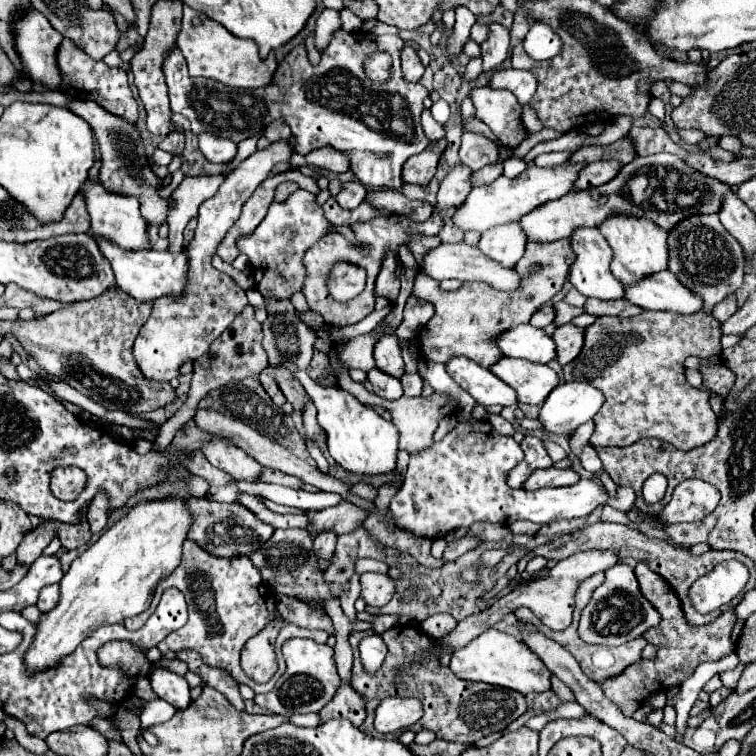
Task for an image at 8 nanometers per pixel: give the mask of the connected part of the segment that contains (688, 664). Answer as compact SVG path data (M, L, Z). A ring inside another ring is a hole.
M641 561L635 567L635 575L639 579L641 593L659 611L661 625L657 625L657 627L653 627L653 629L643 633L647 643L657 647L657 653L655 653L655 657L651 661L637 661L637 663L629 665L617 677L609 677L609 679L599 681L599 687L603 689L603 693L613 703L617 703L617 707L621 709L621 713L625 717L631 717L637 711L637 707L641 707L649 699L649 695L667 691L671 687L679 687L687 677L691 677L695 673L699 663L703 663L703 661L719 661L721 657L731 653L735 649L735 645L731 641L731 629L733 629L733 625L737 621L735 609L729 609L729 611L721 613L715 621L711 621L709 625L691 627L687 623L687 619L685 619L685 613L681 609L681 601L679 601L677 593L673 591L673 587L661 575L651 571L649 565L641 563ZM613 689L625 689L625 691L613 691Z

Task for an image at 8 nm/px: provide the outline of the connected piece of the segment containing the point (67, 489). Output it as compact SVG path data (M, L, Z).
M58 467L51 475L51 493L61 501L73 501L83 491L86 481L87 476L80 468Z

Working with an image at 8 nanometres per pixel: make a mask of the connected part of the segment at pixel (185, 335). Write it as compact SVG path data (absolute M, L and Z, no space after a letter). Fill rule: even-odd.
M289 139L275 141L267 149L255 151L235 171L231 171L227 175L227 179L221 183L221 187L217 189L217 193L199 207L195 239L191 241L191 245L185 251L189 255L189 267L191 267L185 295L175 301L157 299L157 303L153 303L153 311L151 311L147 323L141 327L141 331L133 343L135 363L147 379L171 381L171 379L179 377L179 367L185 361L205 355L205 351L209 351L211 343L229 327L229 323L247 305L245 291L229 275L217 271L211 265L211 259L213 259L219 243L223 241L225 233L239 219L243 203L251 197L251 193L259 187L259 183L271 175L273 165L279 161L289 161L291 155L293 155L293 147L289 145Z

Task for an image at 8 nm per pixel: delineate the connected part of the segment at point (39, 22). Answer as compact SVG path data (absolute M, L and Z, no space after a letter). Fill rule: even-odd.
M35 9L23 13L21 17L17 17L13 21L15 25L15 47L17 47L17 53L29 73L29 77L35 81L35 83L41 83L43 87L47 89L59 89L61 85L61 71L59 71L59 65L57 65L57 49L63 41L63 35L57 35L57 31L53 31L51 23Z

